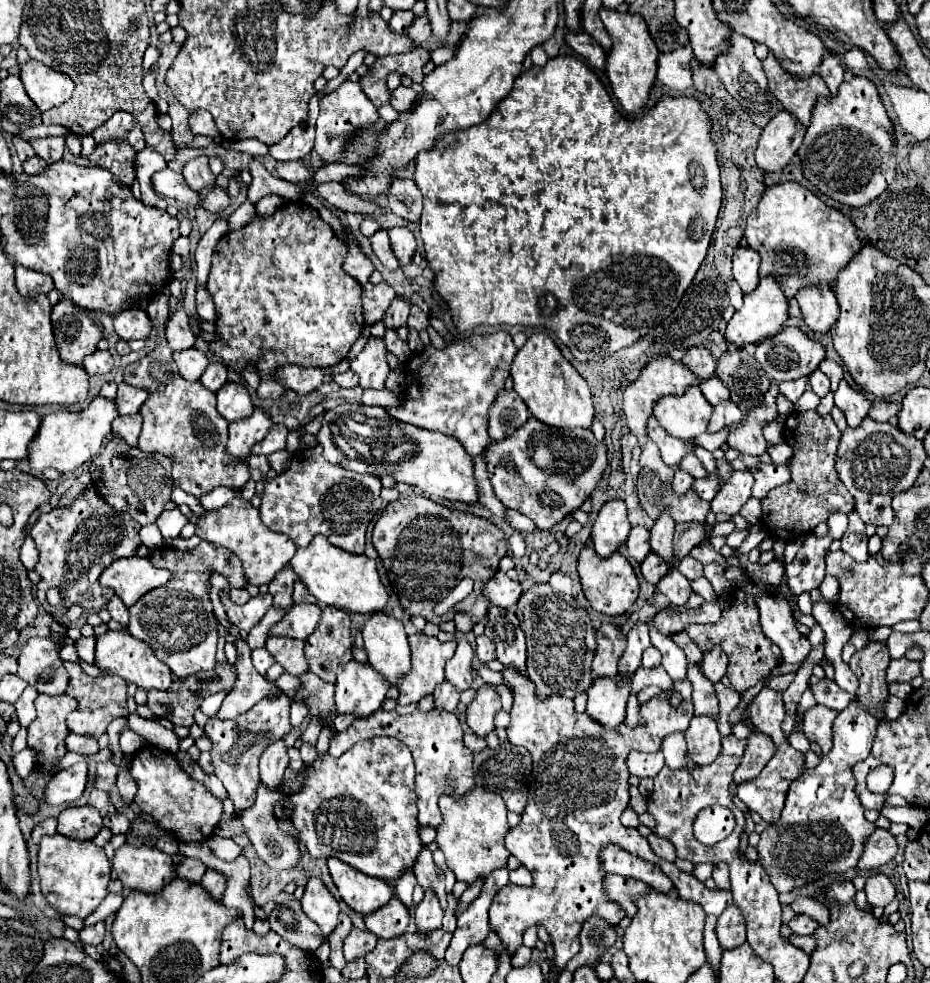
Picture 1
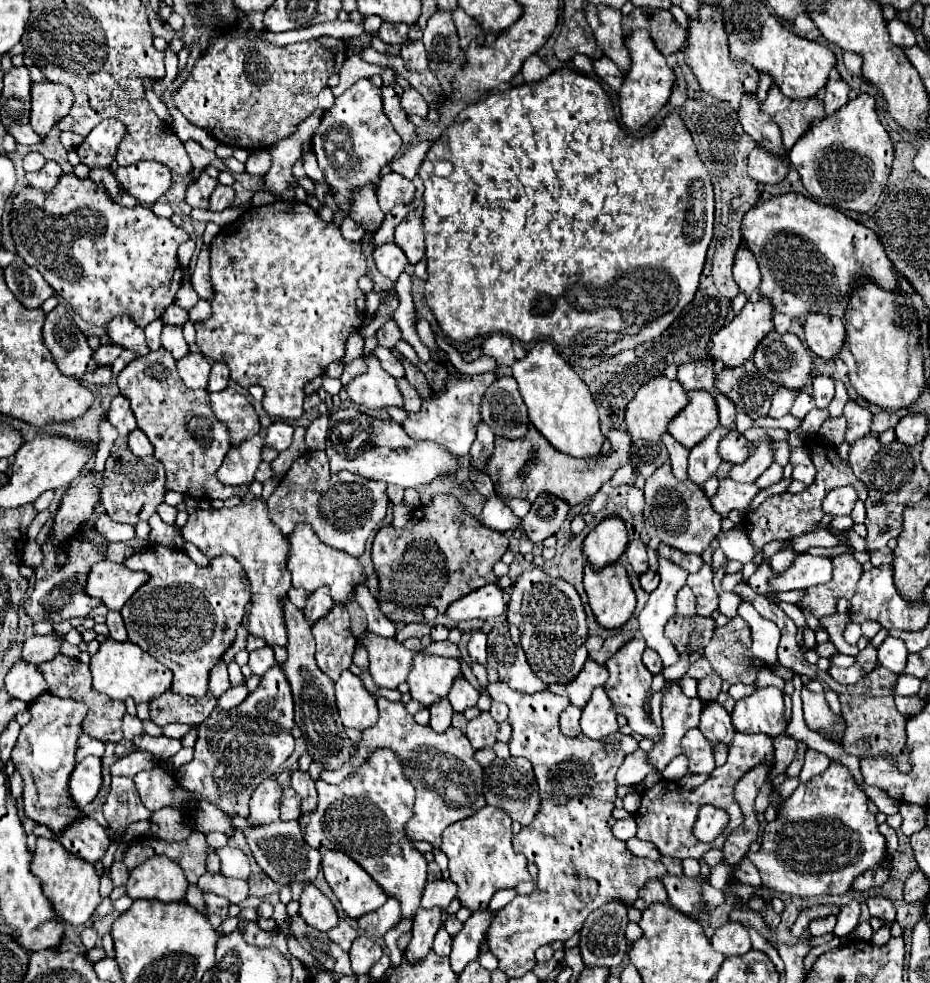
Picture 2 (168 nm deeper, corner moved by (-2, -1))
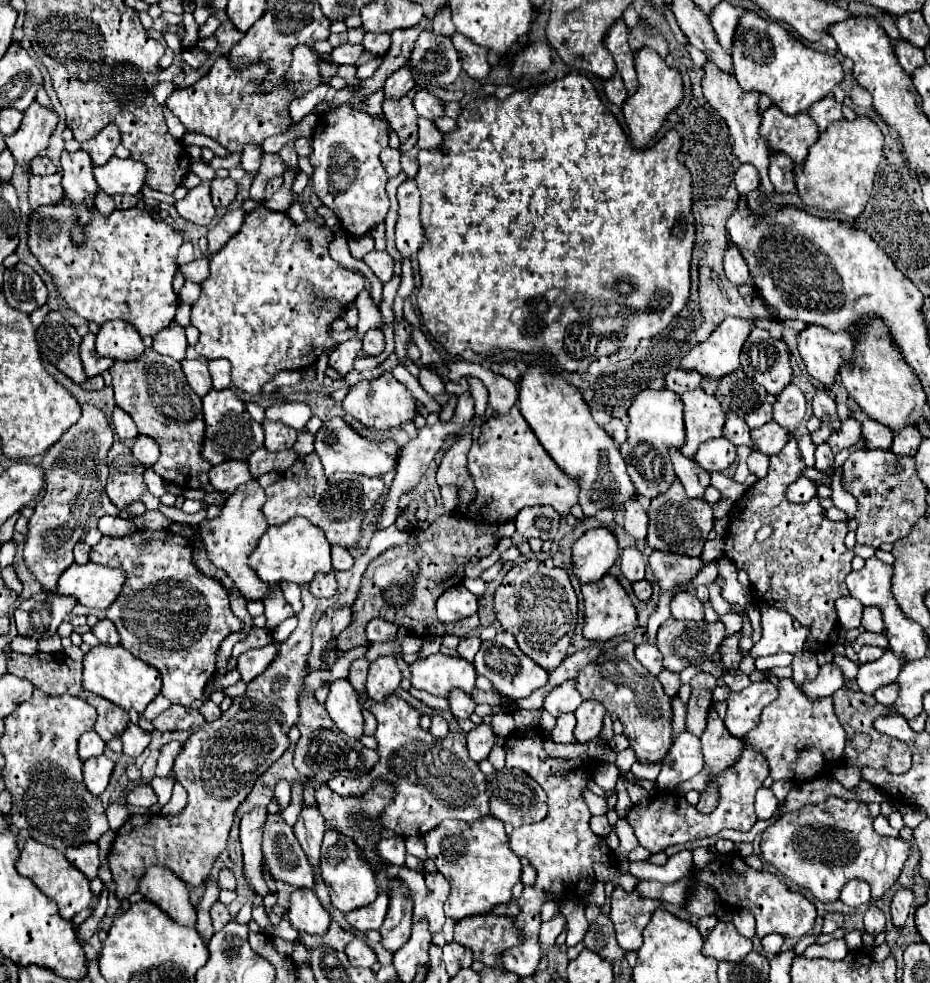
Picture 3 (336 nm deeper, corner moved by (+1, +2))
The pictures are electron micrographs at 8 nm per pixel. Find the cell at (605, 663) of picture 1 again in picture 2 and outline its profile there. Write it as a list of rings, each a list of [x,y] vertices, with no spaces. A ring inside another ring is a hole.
[[[587,661],[583,665],[583,671],[571,681],[567,683],[567,695],[569,695],[569,703],[583,709],[587,705],[587,701],[591,699],[591,693],[595,687],[605,685],[607,681],[607,669],[605,665],[599,665],[595,661]]]

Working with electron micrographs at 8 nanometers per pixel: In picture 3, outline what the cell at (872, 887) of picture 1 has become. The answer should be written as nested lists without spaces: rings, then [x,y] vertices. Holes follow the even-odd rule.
[[[870,906],[864,914],[864,926],[866,926],[866,932],[872,934],[872,936],[884,932],[884,928],[886,928],[884,912],[878,906]]]

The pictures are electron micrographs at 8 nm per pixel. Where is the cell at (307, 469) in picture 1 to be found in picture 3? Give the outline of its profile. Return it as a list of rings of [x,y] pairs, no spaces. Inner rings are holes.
[[[312,452],[300,456],[278,482],[270,484],[266,488],[266,496],[268,500],[264,504],[264,516],[268,524],[278,526],[296,516],[304,516],[314,526],[322,528],[330,544],[352,548],[362,538],[362,522],[384,496],[384,482],[380,478],[348,474],[332,474],[326,478],[320,458],[316,456],[316,452]]]

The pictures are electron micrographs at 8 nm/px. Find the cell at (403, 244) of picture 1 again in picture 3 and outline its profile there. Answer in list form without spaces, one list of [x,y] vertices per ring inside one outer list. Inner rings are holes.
[[[414,180],[398,186],[398,222],[396,222],[396,248],[404,258],[414,258],[426,240],[420,224],[420,192]]]

